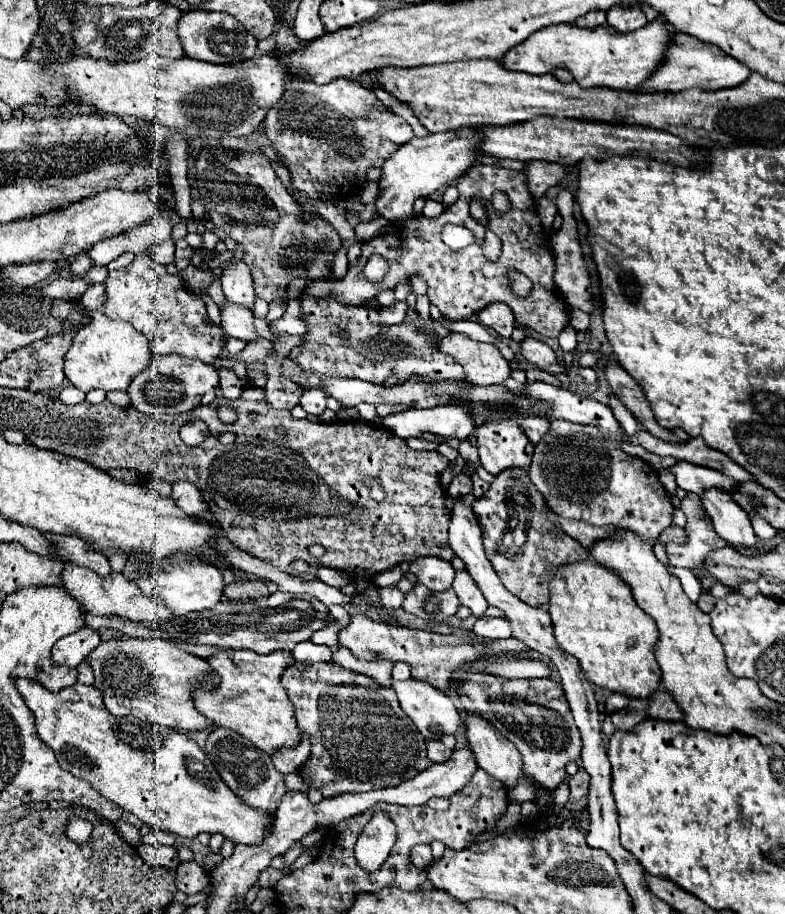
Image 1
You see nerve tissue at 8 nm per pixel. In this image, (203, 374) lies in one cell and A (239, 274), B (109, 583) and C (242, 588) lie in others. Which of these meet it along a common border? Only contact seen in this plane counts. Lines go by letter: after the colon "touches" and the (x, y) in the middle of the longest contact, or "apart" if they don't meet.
A: apart
B: apart
C: apart

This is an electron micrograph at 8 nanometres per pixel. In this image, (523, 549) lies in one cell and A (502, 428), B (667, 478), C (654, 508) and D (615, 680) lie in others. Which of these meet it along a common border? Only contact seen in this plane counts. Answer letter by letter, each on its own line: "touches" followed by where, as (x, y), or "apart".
A: touches (511, 468)
B: apart
C: touches (538, 490)
D: touches (556, 573)

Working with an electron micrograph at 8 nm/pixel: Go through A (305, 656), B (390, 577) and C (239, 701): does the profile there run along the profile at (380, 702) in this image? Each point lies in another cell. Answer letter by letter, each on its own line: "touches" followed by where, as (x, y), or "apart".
A: touches (313, 662)
B: apart
C: touches (290, 699)

